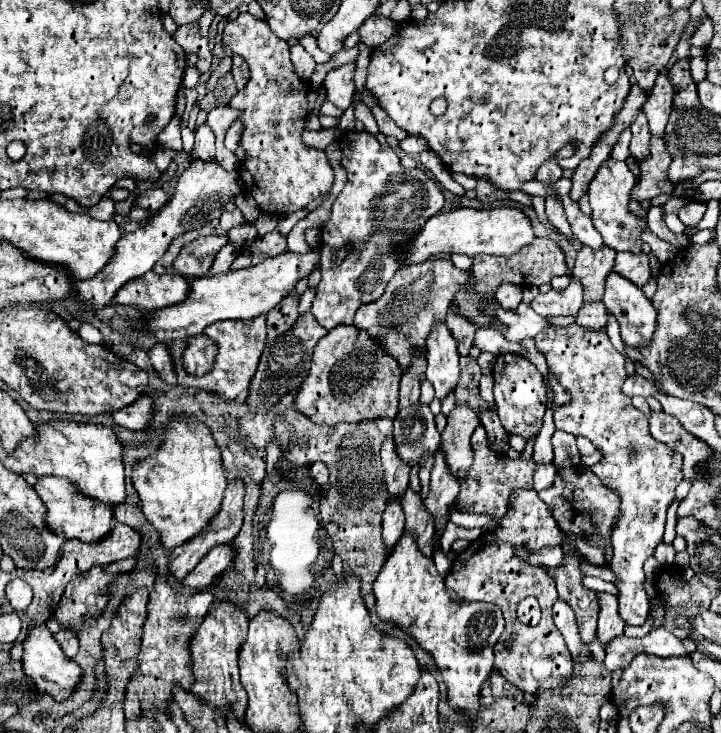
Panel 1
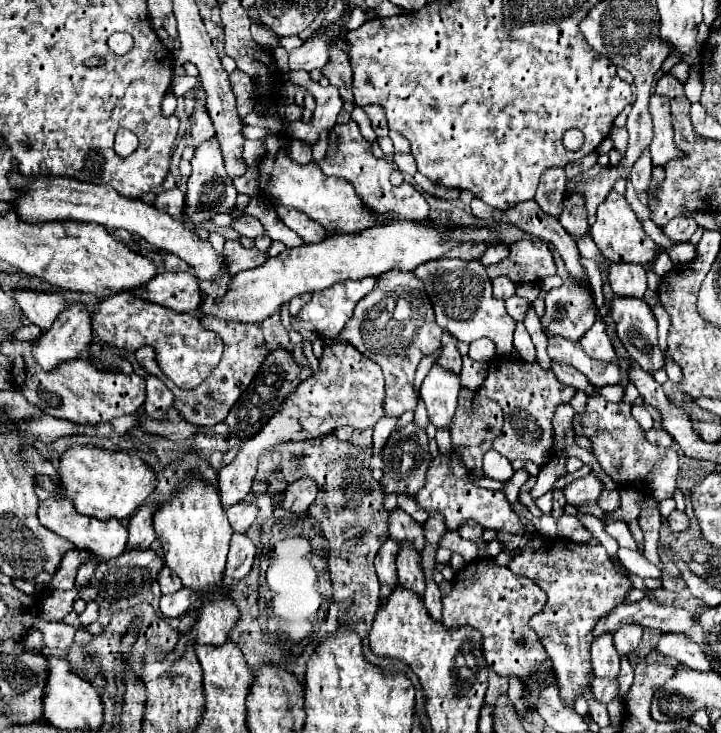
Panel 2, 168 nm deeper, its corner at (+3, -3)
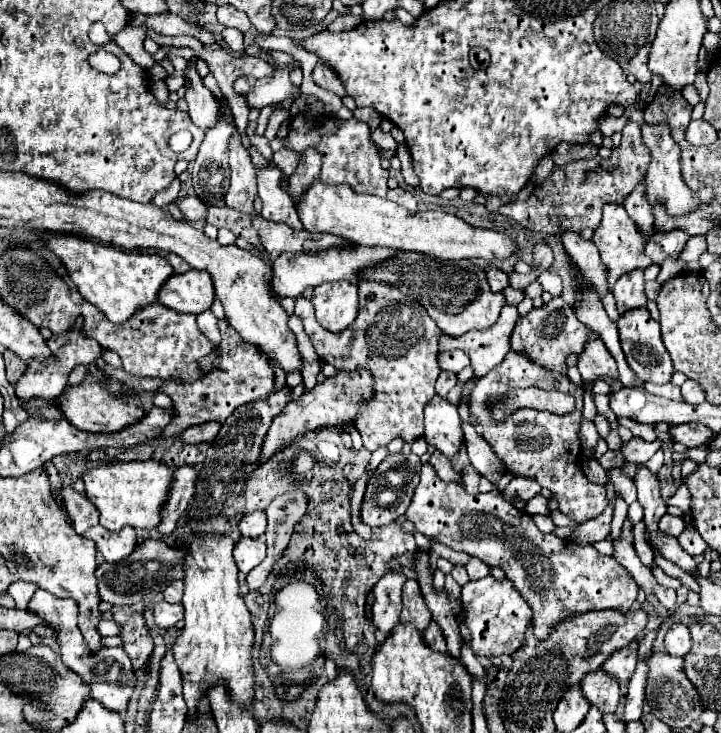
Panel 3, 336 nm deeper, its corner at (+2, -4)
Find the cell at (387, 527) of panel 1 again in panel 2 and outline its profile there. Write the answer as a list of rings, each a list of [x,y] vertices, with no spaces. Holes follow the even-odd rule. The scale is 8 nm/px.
[[[387,537],[375,557],[377,577],[381,583],[387,583],[391,589],[397,585],[397,569],[395,569],[397,551],[399,551],[399,543],[393,537]]]

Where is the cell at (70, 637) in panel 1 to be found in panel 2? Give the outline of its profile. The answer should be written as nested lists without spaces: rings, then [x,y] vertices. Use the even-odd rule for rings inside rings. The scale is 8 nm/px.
[[[37,619],[33,623],[37,629],[43,631],[45,635],[45,645],[51,647],[51,649],[67,649],[71,643],[73,643],[73,637],[75,637],[75,629],[71,625],[65,625],[65,623],[51,623],[51,621],[45,621],[45,619]]]

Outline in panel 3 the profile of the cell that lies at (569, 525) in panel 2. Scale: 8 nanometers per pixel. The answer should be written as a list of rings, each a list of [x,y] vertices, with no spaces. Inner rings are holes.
[[[538,494],[538,496],[534,496],[532,500],[526,502],[524,510],[526,510],[528,514],[548,514],[548,516],[550,516],[550,510],[546,508],[546,504],[548,504],[548,500]]]

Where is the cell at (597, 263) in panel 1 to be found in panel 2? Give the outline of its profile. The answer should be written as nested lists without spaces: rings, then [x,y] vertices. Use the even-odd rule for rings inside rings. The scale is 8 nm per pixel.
[[[573,279],[559,289],[551,289],[545,297],[545,317],[541,321],[545,335],[561,335],[579,341],[597,317],[595,295],[591,287],[577,287]]]

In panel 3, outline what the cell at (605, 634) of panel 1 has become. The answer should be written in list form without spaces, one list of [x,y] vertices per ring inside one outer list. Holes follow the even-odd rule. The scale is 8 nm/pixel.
[[[604,670],[584,676],[580,688],[582,688],[582,696],[586,696],[590,706],[598,708],[602,714],[616,712],[620,700],[620,688]]]

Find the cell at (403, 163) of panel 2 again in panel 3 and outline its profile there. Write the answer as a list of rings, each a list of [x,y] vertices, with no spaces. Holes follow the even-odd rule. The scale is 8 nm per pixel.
[[[378,126],[376,130],[372,130],[372,140],[374,140],[374,144],[376,144],[378,148],[382,148],[382,150],[396,150],[396,142],[394,142],[394,138],[392,138],[390,134],[382,132],[380,126]]]

